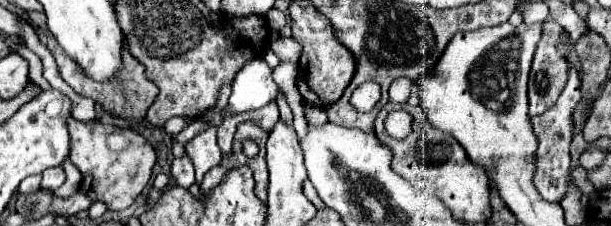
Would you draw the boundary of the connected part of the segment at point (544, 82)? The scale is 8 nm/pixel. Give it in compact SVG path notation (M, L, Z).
M546 21L542 25L542 37L534 53L530 81L528 81L530 117L548 111L556 103L566 85L568 61L556 49L562 33L566 33L566 29L554 21Z

